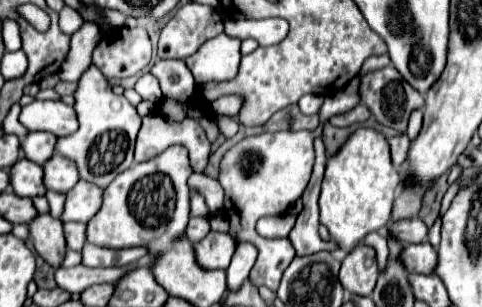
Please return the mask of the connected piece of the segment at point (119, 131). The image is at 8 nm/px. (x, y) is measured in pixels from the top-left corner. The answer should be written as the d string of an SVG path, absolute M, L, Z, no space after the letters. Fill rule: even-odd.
M91 64L79 78L79 88L75 92L75 112L79 130L71 136L59 138L55 150L77 164L83 180L107 188L111 180L115 180L133 164L133 148L141 126L141 116L125 96L113 94L107 78L99 72L99 68L95 68L95 64Z

